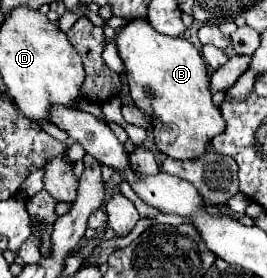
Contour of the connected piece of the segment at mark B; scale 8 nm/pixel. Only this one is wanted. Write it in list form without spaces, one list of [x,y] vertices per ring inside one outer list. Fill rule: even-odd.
[[[134,18],[130,20],[122,30],[116,32],[114,38],[116,46],[118,46],[118,56],[122,58],[124,66],[126,66],[126,78],[128,78],[128,86],[130,86],[130,96],[134,100],[134,104],[150,114],[150,118],[154,120],[154,142],[158,146],[160,152],[164,152],[170,158],[178,158],[178,160],[188,160],[188,158],[196,158],[200,154],[206,152],[206,144],[224,130],[224,120],[220,114],[220,108],[214,106],[212,102],[212,94],[208,90],[208,70],[206,64],[198,52],[198,48],[194,44],[190,44],[184,38],[170,38],[164,36],[160,32],[156,32],[144,18]]]

